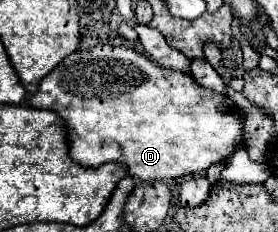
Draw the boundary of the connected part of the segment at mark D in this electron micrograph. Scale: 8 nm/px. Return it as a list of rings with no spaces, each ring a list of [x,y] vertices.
[[[99,44],[91,50],[77,50],[43,80],[49,80],[49,86],[39,86],[25,104],[37,110],[51,110],[63,118],[69,134],[69,156],[81,166],[97,168],[105,162],[115,162],[123,164],[129,176],[143,182],[169,180],[205,172],[209,166],[227,160],[243,144],[243,116],[227,96],[205,90],[189,74],[165,70],[125,46]]]

